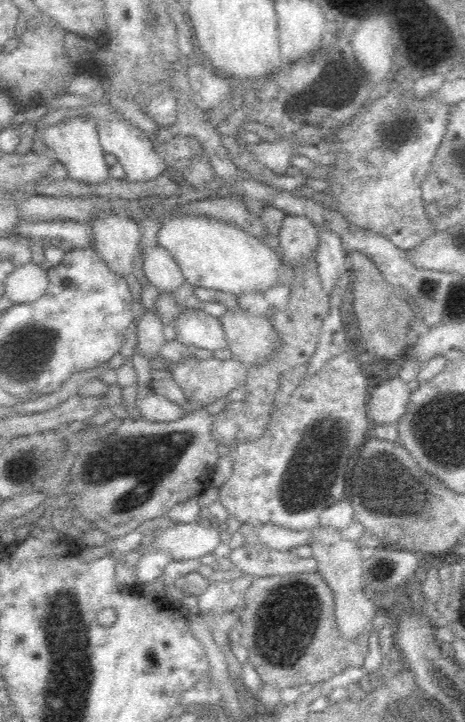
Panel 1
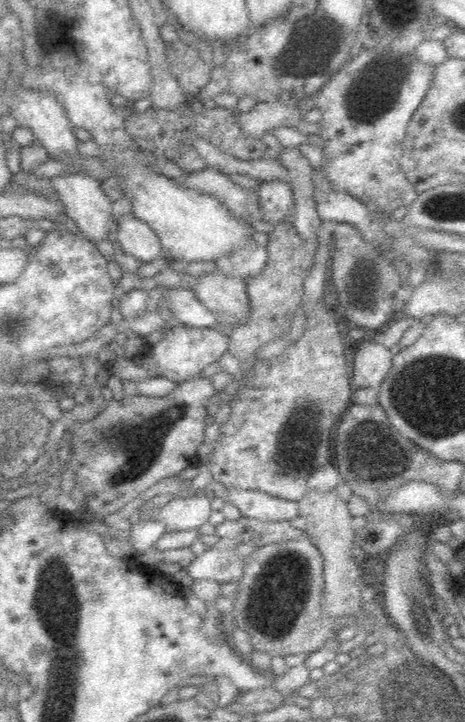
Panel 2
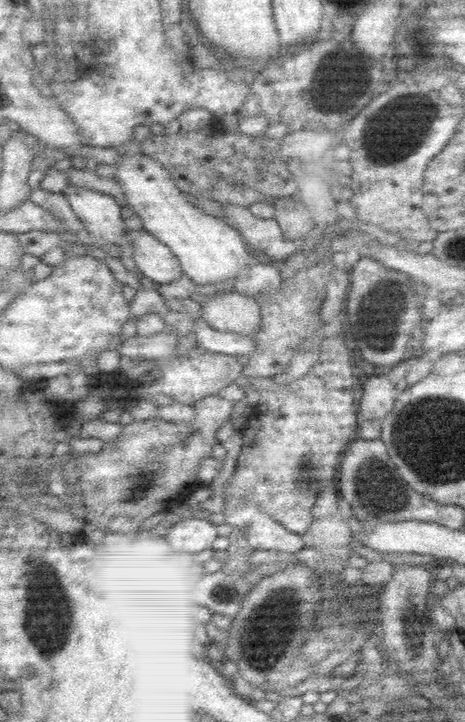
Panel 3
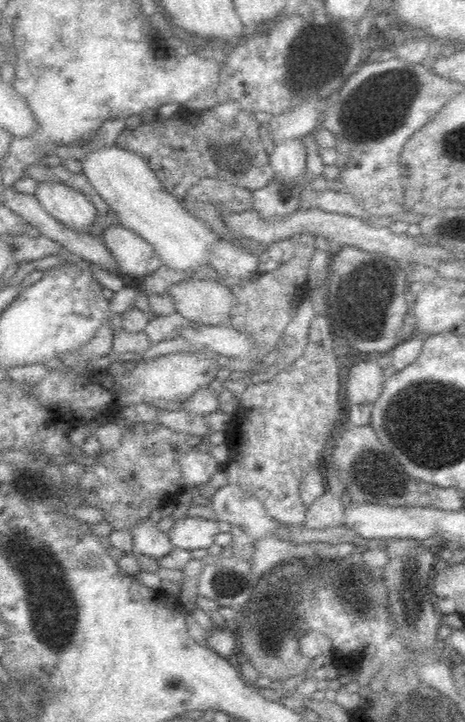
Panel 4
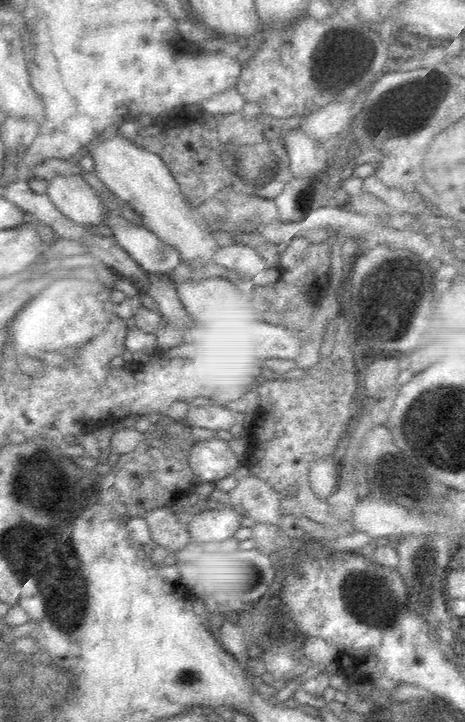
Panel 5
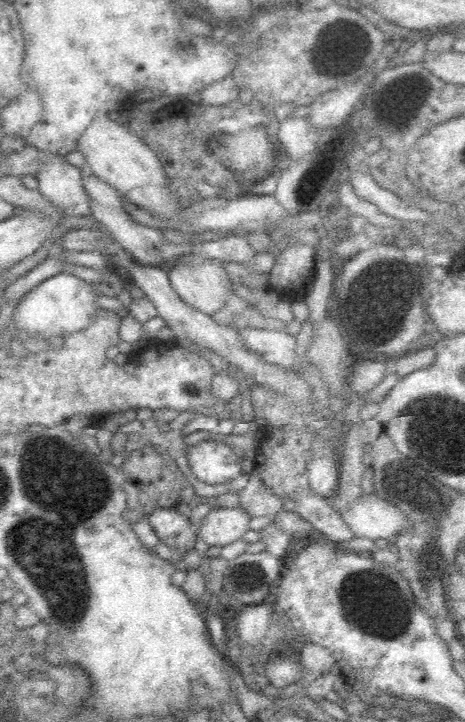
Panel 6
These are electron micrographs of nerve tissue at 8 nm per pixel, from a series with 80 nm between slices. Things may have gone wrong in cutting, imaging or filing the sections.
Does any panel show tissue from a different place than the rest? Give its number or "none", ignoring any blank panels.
none

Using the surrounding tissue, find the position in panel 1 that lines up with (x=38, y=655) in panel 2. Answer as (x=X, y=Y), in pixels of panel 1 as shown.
(x=43, y=674)

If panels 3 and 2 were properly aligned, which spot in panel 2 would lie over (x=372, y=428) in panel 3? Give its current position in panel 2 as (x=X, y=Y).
(x=364, y=391)

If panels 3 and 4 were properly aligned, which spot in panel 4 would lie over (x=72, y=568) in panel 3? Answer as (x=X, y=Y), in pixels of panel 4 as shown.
(x=76, y=569)

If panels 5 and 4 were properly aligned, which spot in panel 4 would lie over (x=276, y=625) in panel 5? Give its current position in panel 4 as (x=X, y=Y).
(x=264, y=627)

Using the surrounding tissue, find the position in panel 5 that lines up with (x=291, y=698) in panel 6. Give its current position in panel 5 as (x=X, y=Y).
(x=287, y=693)

